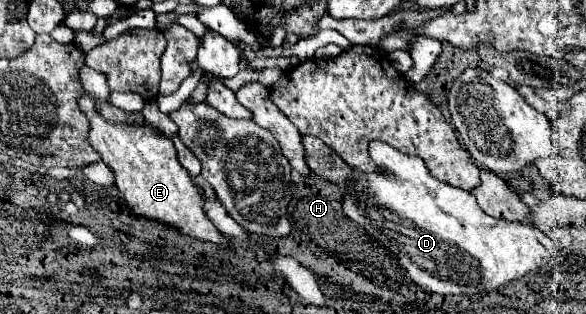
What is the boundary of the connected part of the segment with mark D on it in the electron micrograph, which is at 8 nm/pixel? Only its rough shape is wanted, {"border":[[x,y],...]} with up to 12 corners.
{"border":[[383,141],[343,211],[439,295],[493,291],[555,241]]}

